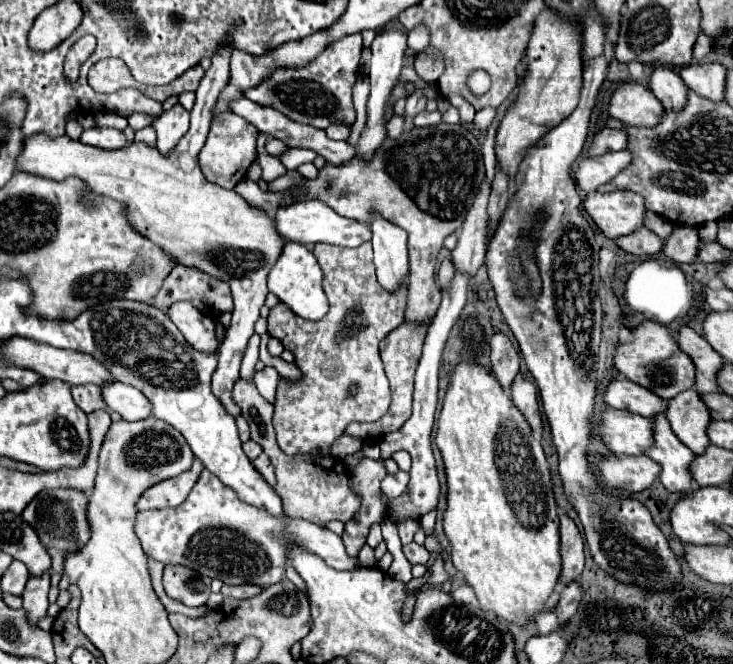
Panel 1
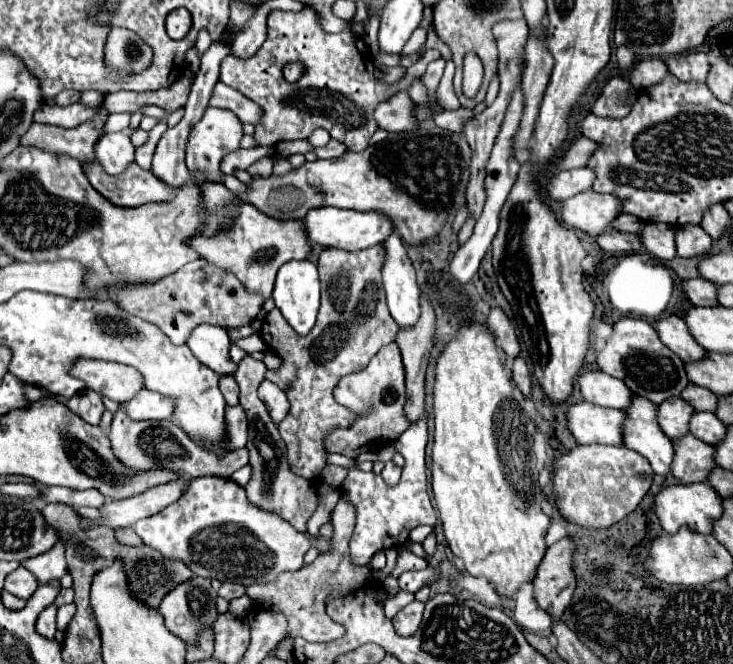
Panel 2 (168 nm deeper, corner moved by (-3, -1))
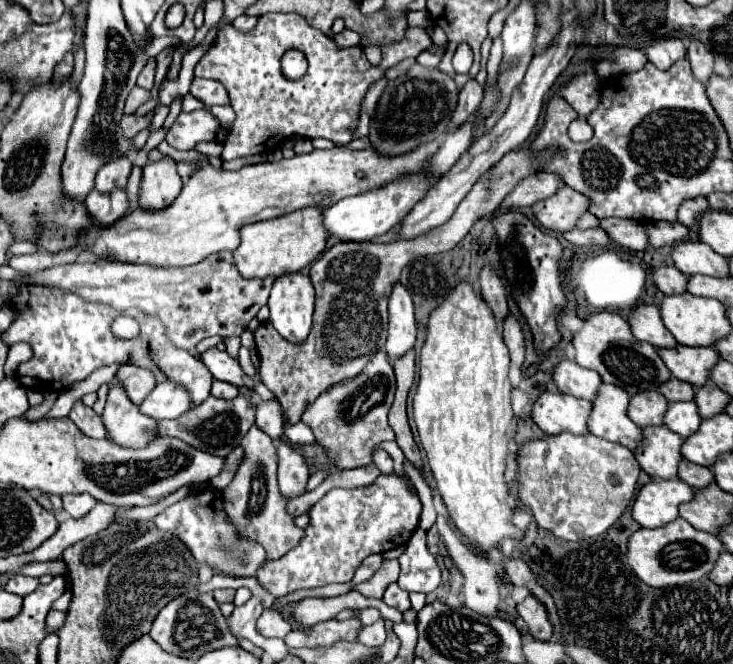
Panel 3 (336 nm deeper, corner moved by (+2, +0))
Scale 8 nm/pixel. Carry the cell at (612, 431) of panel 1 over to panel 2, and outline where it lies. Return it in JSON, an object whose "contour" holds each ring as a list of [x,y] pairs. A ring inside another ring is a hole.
{"contour":[[[577,401],[567,409],[567,429],[577,443],[623,445],[623,419],[625,413],[617,409],[597,407],[587,401]]]}

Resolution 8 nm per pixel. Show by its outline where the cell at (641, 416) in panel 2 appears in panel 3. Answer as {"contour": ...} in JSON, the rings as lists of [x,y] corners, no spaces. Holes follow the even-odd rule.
{"contour":[[[602,384],[590,416],[590,432],[610,442],[618,442],[632,452],[642,444],[642,428],[628,416],[630,394],[612,384]]]}

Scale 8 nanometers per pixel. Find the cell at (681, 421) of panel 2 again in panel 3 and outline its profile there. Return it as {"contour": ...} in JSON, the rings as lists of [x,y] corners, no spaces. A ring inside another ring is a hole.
{"contour":[[[642,392],[640,396],[632,396],[632,404],[628,406],[628,416],[638,426],[662,426],[664,414],[668,410],[668,400],[660,392]]]}

